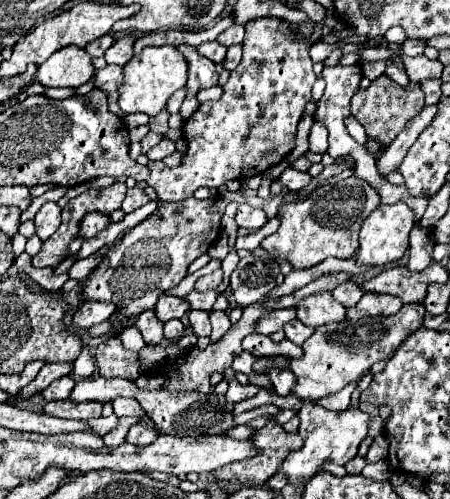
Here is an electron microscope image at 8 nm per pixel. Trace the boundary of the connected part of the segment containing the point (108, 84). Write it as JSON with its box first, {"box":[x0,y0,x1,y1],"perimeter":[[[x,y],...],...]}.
{"box":[93,65,125,119],"perimeter":[[[107,65],[103,69],[97,69],[93,79],[95,79],[95,89],[101,89],[107,93],[109,111],[115,113],[119,119],[123,119],[125,113],[121,113],[117,105],[117,87],[123,83],[123,69],[117,65]]]}

